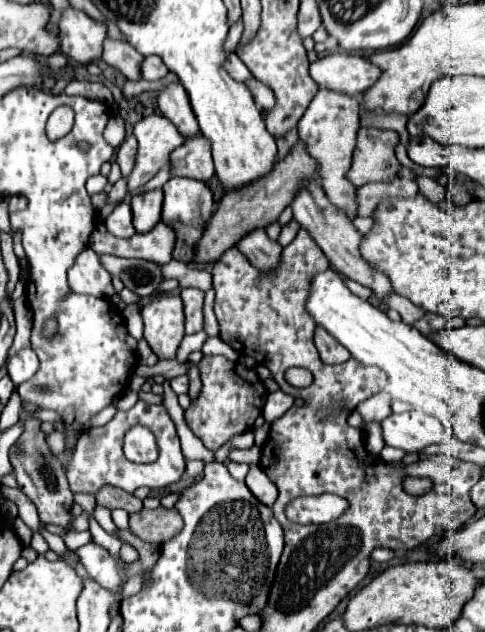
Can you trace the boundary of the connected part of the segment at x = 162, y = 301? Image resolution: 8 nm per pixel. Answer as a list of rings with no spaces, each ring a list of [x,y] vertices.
[[[160,293],[142,305],[144,337],[158,359],[174,359],[184,337],[184,313],[180,295]]]

